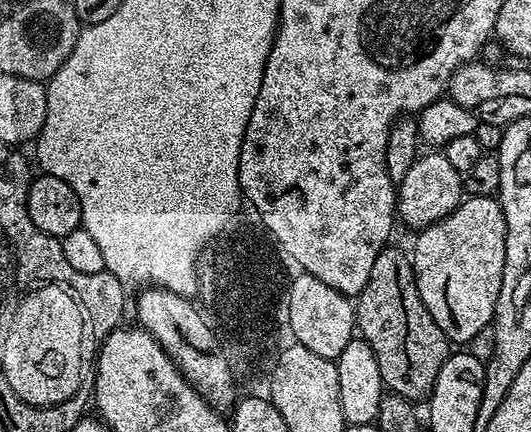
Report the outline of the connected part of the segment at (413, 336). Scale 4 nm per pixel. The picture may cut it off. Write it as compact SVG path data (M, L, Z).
M392 247L381 248L374 258L374 270L370 270L370 278L355 301L358 332L378 358L385 389L407 400L424 402L434 390L442 362L450 355L450 342L418 294L409 253Z

